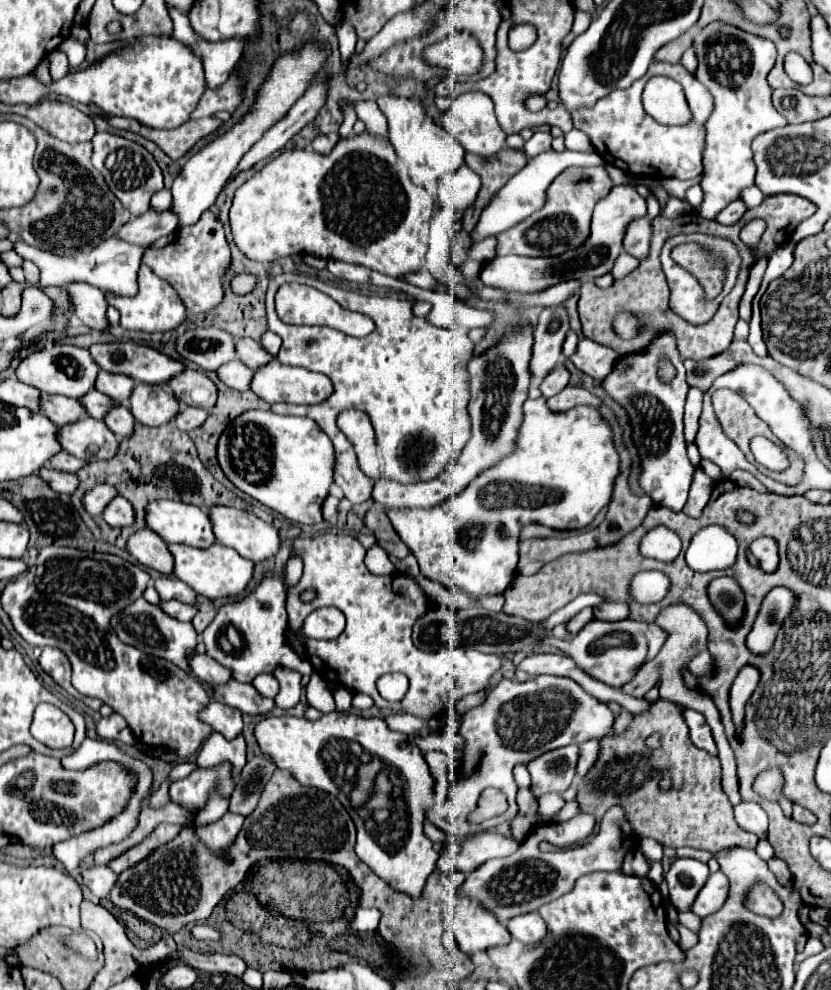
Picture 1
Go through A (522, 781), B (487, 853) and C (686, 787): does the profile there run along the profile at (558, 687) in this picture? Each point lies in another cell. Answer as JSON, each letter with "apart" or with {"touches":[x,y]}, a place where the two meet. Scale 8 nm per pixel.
{"A":{"touches":[513,773]},"B":{"touches":[478,832]},"C":{"touches":[605,734]}}

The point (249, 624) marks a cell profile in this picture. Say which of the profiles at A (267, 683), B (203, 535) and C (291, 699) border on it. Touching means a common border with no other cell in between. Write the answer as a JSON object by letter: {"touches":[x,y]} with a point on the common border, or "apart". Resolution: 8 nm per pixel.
{"A":{"touches":[262,673]},"B":"apart","C":{"touches":[287,667]}}

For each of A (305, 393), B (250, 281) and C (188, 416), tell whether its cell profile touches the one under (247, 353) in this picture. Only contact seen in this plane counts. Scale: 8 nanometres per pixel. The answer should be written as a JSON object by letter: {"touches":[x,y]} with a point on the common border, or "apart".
{"A":{"touches":[263,364]},"B":"apart","C":"apart"}

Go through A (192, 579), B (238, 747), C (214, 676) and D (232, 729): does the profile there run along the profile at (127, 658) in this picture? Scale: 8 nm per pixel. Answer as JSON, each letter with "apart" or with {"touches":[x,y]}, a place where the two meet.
{"A":"apart","B":{"touches":[204,741]},"C":{"touches":[196,676]},"D":{"touches":[205,720]}}

